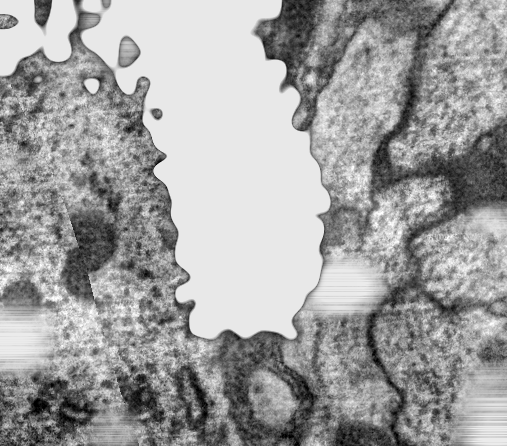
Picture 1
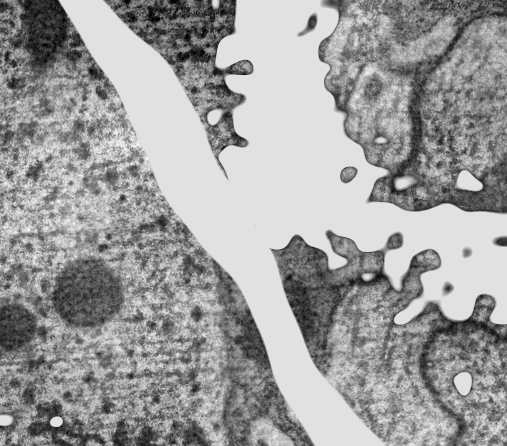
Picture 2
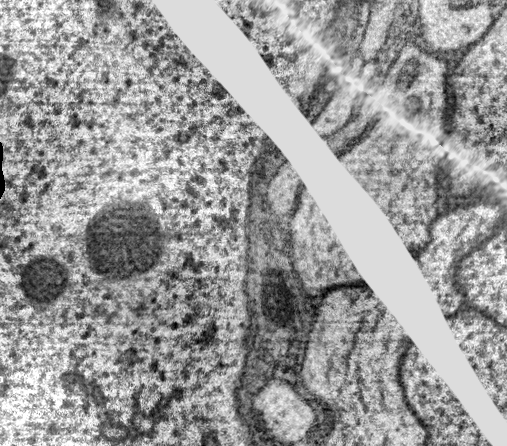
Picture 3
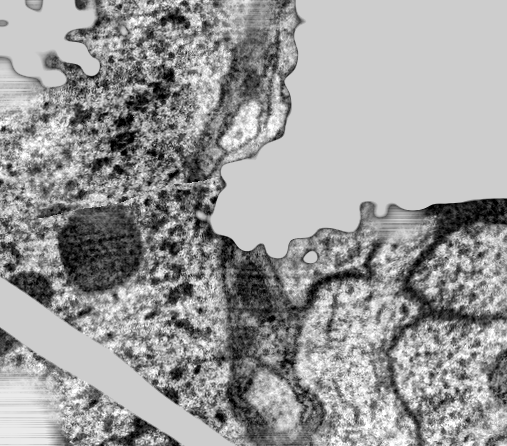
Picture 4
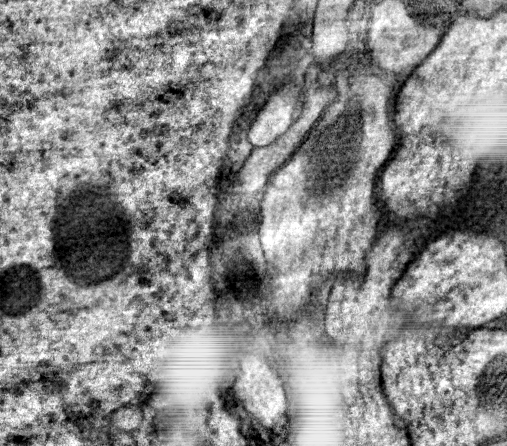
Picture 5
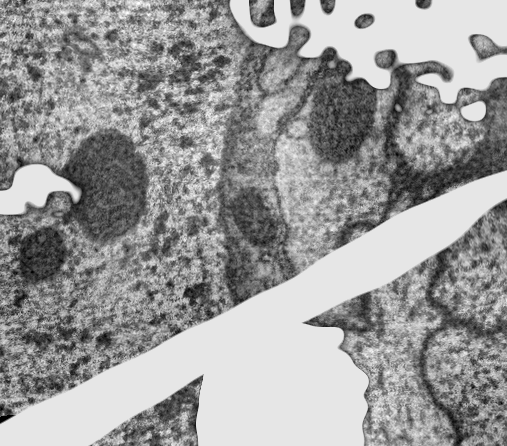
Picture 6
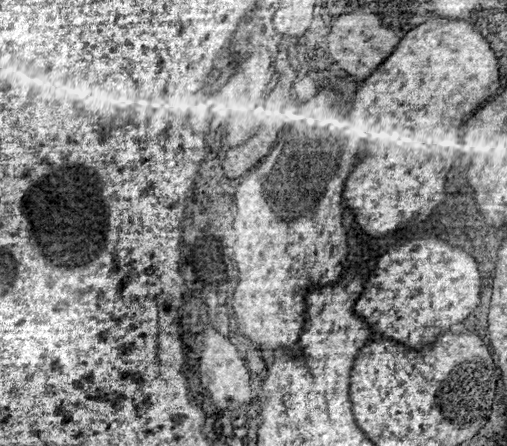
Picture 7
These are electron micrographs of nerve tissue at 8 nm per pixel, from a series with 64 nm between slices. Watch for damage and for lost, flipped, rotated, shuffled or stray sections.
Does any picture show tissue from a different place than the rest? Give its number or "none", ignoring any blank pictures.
none

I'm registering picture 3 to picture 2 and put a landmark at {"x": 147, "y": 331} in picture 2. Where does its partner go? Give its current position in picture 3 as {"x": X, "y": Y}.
{"x": 179, "y": 287}

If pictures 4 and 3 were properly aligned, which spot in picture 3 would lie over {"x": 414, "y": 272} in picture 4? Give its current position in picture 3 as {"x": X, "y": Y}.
{"x": 457, "y": 272}

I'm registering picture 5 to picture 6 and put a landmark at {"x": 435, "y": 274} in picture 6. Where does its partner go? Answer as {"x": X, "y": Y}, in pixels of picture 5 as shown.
{"x": 395, "y": 283}

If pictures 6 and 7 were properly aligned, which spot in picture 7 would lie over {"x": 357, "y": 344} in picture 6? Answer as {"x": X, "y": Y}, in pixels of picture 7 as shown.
{"x": 286, "y": 357}

